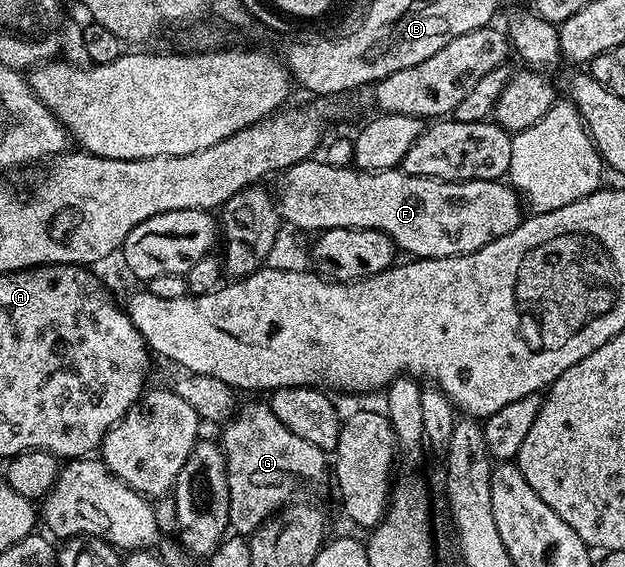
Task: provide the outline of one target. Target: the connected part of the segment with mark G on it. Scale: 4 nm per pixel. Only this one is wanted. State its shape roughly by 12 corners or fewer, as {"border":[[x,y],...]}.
{"border":[[265,400],[220,436],[230,529],[256,532],[327,450],[292,435]]}

